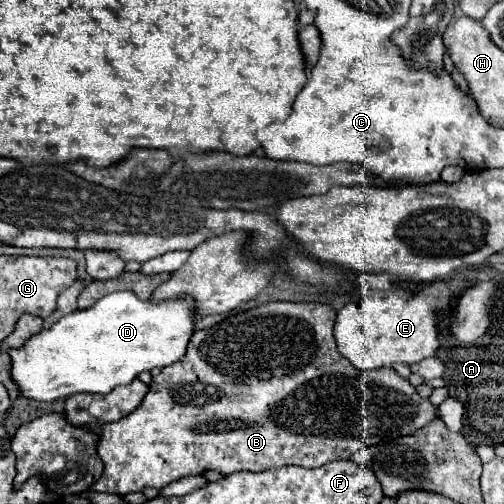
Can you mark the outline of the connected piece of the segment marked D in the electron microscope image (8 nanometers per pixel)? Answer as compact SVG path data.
M118 291L102 297L88 309L74 311L60 317L50 329L34 333L22 347L10 349L10 377L18 385L18 391L26 399L52 403L56 399L66 399L76 393L100 393L108 395L116 385L128 385L142 371L152 371L154 367L166 367L180 361L186 353L186 345L194 331L194 307L192 299L176 297L172 301L152 303L140 301L130 291Z

